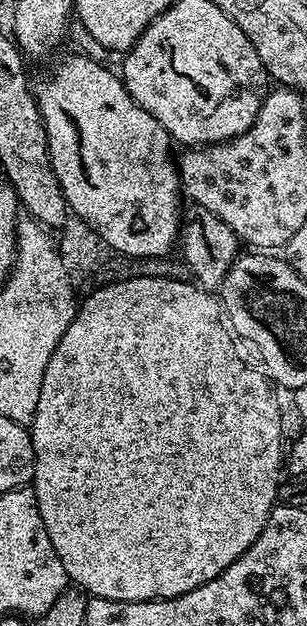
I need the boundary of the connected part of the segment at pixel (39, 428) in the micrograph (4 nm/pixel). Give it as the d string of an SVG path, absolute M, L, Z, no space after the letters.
M133 276L93 291L76 309L65 336L61 336L53 356L49 356L45 380L41 380L37 412L29 427L35 453L33 489L37 508L41 512L45 532L49 532L49 540L57 556L61 556L61 564L65 564L68 579L92 598L114 602L154 602L156 598L176 598L185 592L193 592L193 588L203 586L225 572L233 560L251 547L253 540L261 536L261 528L265 528L271 507L277 502L281 485L279 470L281 474L285 462L285 438L283 442L283 414L279 411L276 387L262 369L254 370L243 363L242 356L231 343L233 334L225 325L220 303L202 286L186 281Z

